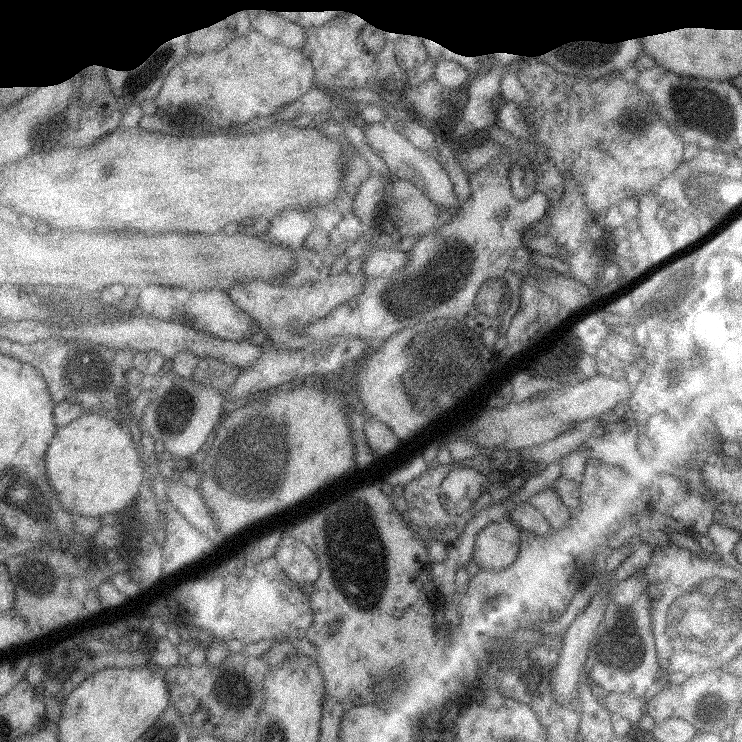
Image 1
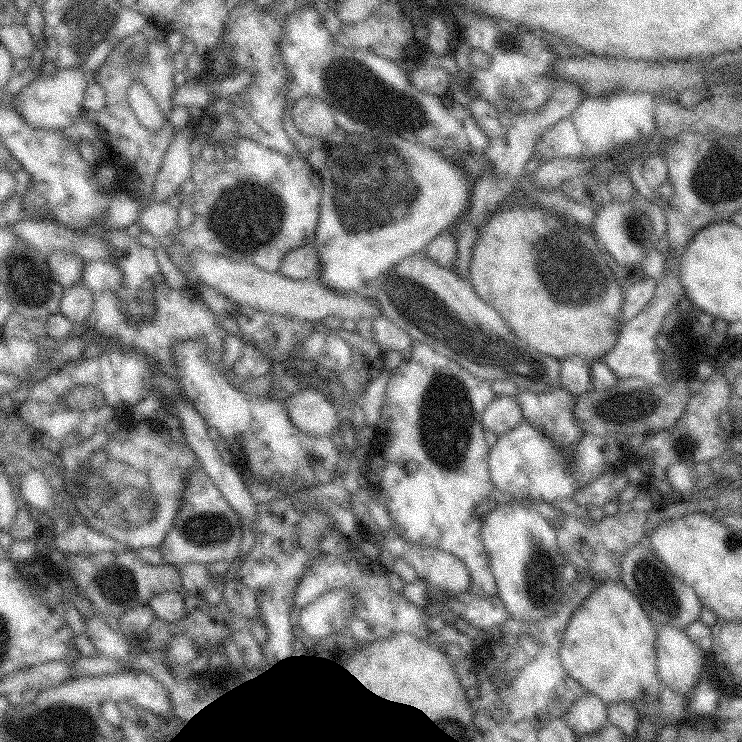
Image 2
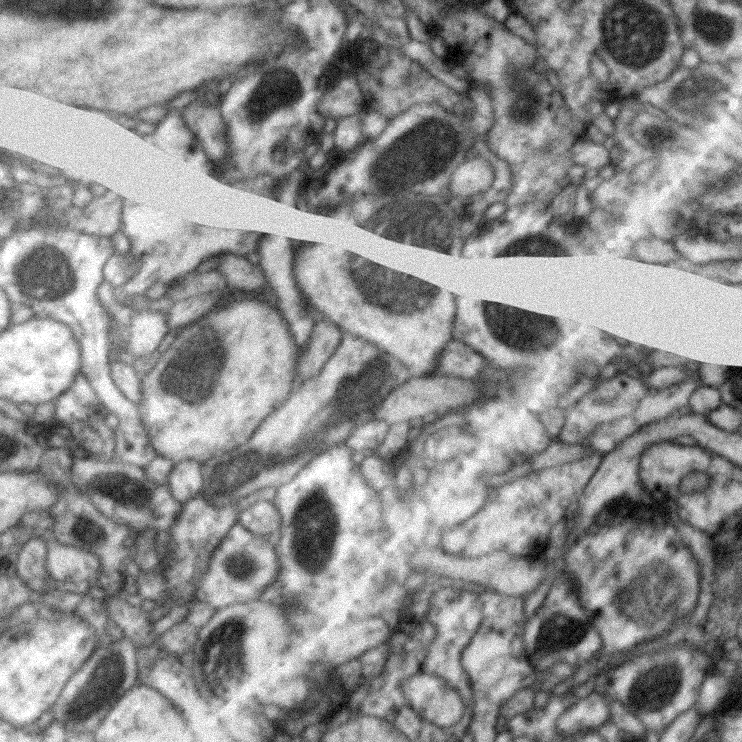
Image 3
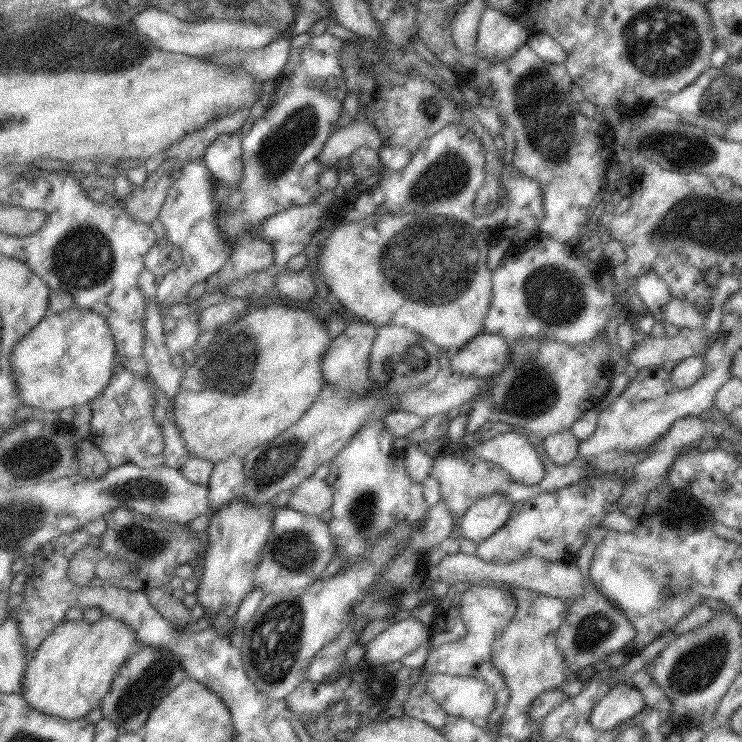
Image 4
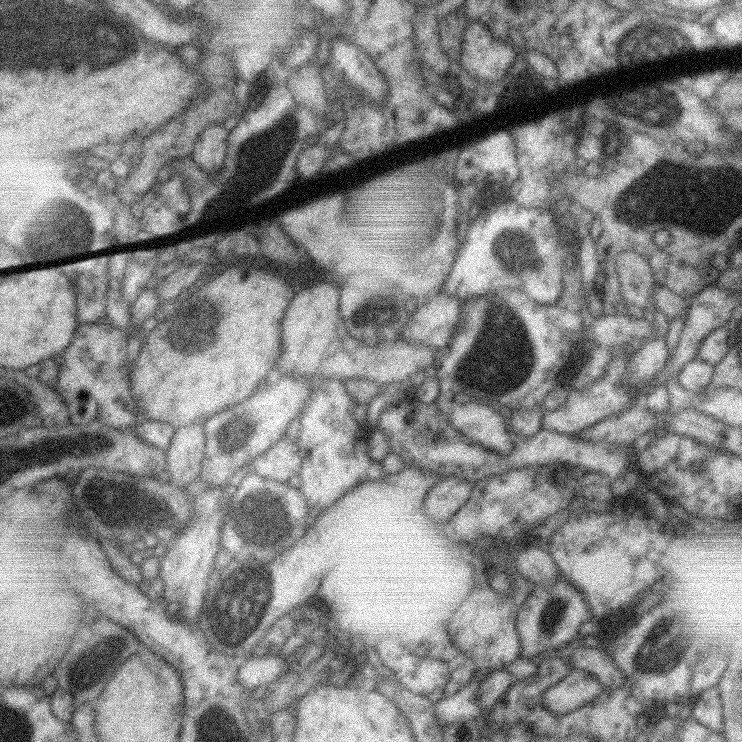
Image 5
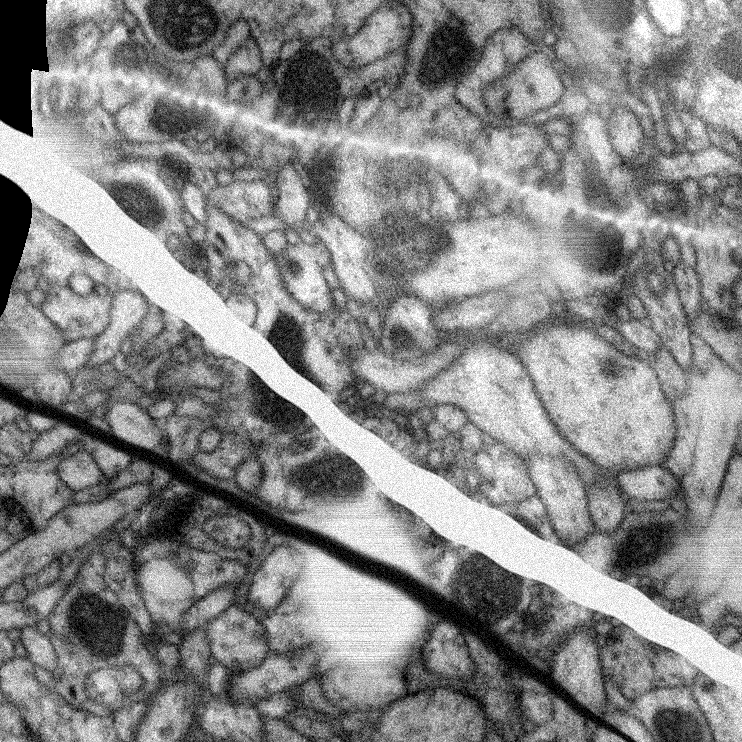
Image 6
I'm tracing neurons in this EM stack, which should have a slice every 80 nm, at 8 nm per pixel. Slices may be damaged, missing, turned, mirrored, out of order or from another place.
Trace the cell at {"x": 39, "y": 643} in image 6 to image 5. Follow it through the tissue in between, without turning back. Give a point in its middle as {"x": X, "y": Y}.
{"x": 709, "y": 669}

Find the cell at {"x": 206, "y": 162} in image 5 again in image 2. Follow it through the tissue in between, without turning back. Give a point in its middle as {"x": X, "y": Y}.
{"x": 512, "y": 139}

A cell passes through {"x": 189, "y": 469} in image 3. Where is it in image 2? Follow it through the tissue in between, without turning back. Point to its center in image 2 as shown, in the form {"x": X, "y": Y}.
{"x": 574, "y": 372}

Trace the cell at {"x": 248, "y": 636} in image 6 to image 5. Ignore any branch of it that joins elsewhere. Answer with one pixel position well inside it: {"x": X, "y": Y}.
{"x": 549, "y": 619}

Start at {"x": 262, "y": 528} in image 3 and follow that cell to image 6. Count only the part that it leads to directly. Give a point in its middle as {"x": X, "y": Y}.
{"x": 505, "y": 479}

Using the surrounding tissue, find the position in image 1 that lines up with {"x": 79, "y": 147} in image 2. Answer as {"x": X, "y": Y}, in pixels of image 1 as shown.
{"x": 710, "y": 275}

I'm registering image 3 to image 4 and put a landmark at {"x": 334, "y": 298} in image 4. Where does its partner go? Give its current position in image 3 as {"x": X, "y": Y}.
{"x": 298, "y": 296}

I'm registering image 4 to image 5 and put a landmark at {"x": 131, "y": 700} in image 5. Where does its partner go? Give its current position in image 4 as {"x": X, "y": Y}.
{"x": 171, "y": 731}

